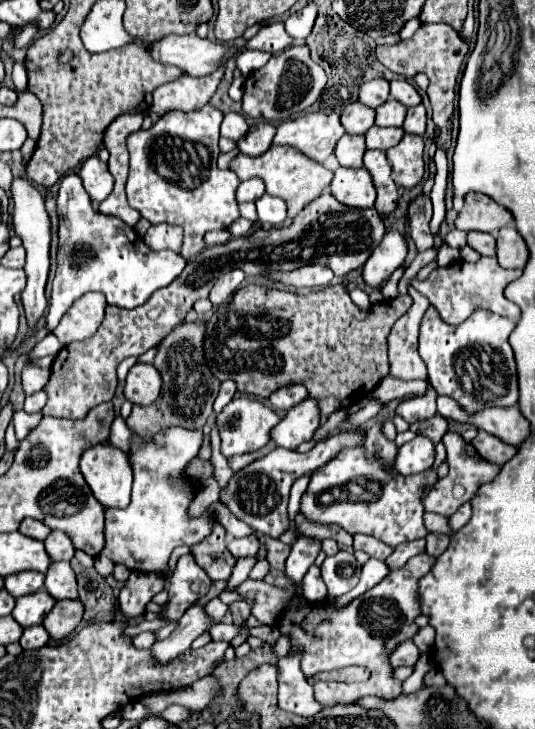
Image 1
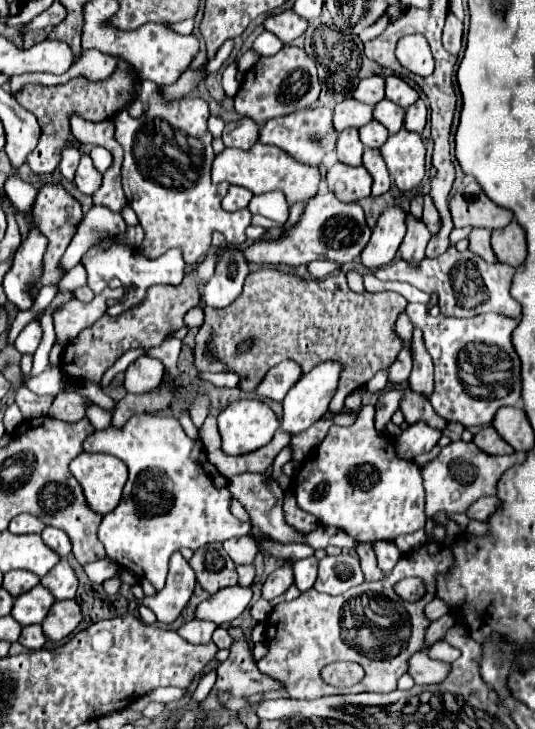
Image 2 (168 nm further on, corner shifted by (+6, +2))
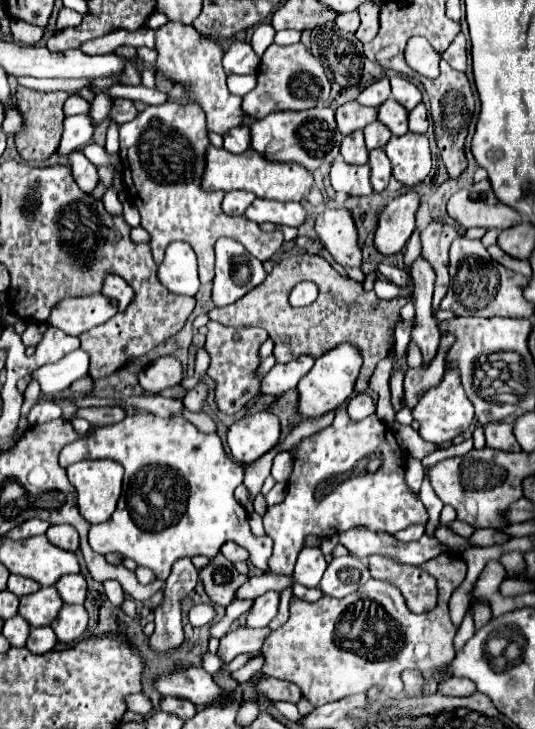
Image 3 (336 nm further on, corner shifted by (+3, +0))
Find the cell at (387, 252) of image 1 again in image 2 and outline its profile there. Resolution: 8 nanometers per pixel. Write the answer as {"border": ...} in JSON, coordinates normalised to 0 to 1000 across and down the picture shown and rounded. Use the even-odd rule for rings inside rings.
{"border":[[[721,285],[695,316],[695,326],[677,346],[677,362],[688,370],[707,370],[729,362],[759,321],[759,294],[751,285]]]}

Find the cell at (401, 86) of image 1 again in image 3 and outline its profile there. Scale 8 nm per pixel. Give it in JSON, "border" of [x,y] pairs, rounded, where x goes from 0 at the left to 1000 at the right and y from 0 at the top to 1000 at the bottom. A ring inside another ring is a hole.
{"border":[[[735,104],[731,107],[731,121],[735,121],[735,134],[753,143],[761,151],[772,151],[787,140],[787,126],[776,115],[768,115],[753,104]]]}

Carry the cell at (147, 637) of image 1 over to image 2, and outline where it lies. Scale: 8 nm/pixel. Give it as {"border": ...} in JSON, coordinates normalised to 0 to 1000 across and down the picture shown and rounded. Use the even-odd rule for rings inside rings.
{"border":[[[325,757],[318,765],[318,785],[310,804],[299,812],[292,812],[292,818],[269,820],[265,829],[292,842],[295,853],[318,856],[336,845],[344,831],[351,829],[355,818],[363,815],[363,804],[366,804],[363,782],[336,757]]]}

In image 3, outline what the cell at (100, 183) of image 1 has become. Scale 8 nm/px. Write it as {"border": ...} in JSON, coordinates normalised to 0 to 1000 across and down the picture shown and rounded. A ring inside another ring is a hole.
{"border":[[[140,206],[129,211],[129,228],[136,233],[136,244],[140,244],[144,255],[155,263],[174,263],[174,258],[185,250],[185,239],[181,239],[181,230],[159,217],[159,211],[151,206]]]}

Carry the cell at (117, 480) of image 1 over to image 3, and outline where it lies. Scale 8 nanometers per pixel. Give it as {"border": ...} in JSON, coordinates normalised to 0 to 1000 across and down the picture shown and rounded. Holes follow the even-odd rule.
{"border":[[[151,631],[125,642],[129,661],[144,672],[144,694],[151,708],[166,719],[189,719],[207,711],[207,705],[219,697],[219,686],[226,680],[226,656],[230,656],[230,639],[215,631]]]}

